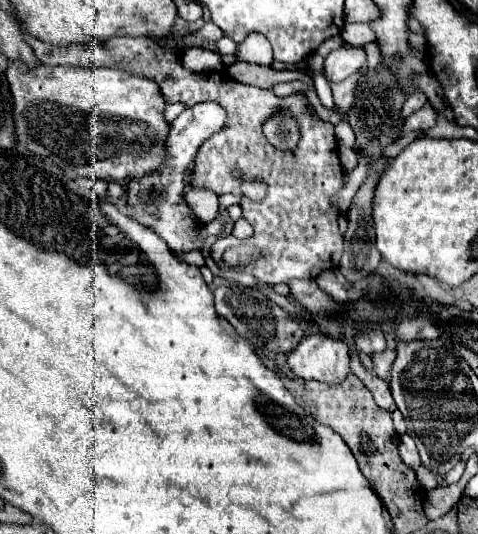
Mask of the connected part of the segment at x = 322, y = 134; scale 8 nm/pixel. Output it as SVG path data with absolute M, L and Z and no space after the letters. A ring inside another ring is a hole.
M22 28L22 34L44 64L70 64L84 68L92 64L148 76L150 80L158 82L166 102L170 104L184 102L184 106L194 106L204 100L216 100L228 114L226 126L208 142L204 142L200 152L196 154L196 172L192 184L210 188L218 194L226 190L238 192L240 184L252 178L260 178L268 184L268 196L262 202L244 198L240 204L244 210L244 218L254 226L254 234L252 238L248 238L248 244L260 250L258 258L242 264L240 270L254 274L262 282L282 284L294 278L316 278L324 270L338 266L344 242L338 230L338 210L332 206L330 198L342 190L344 168L338 160L334 124L318 118L304 94L278 98L270 90L236 82L226 72L186 70L180 62L178 52L162 50L154 44L148 44L146 38L114 38L108 40L108 46L104 50L100 50L90 44L68 44L66 48L54 48L54 44L42 44L42 40L34 40L34 36L26 32L26 28ZM278 110L288 110L300 124L302 138L294 152L272 148L262 134L262 122L274 116ZM232 166L238 166L244 172L240 180L230 176Z

